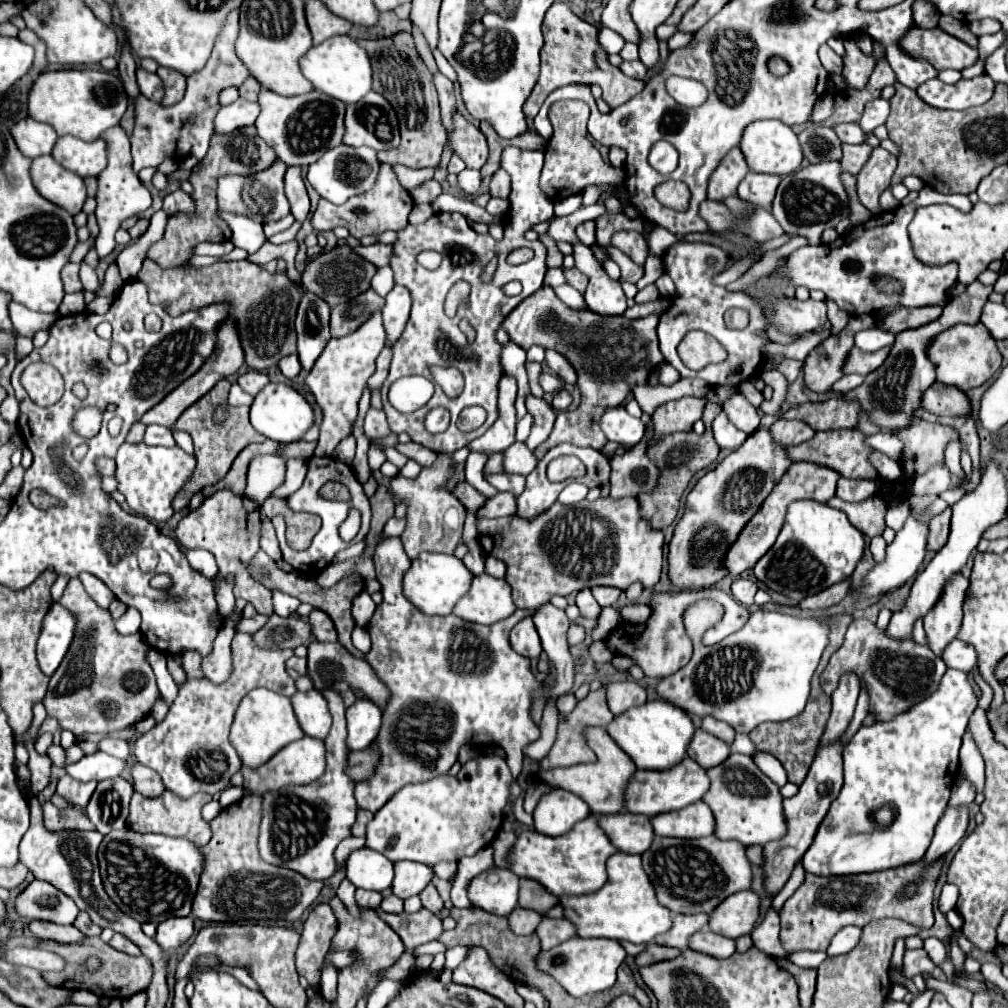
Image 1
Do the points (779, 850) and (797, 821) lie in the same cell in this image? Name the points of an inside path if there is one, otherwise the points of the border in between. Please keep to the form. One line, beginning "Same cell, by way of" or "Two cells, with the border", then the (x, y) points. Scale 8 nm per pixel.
Same cell, by way of (785, 842)

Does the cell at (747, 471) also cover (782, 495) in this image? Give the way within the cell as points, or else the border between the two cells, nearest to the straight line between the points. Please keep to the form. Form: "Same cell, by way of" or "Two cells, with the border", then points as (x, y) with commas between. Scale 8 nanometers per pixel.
Two cells, with the border (727, 554), (730, 547), (732, 547), (740, 533), (744, 530), (744, 527), (758, 513), (762, 503), (772, 493), (778, 481), (788, 471), (793, 462)

